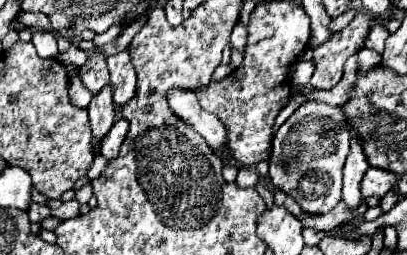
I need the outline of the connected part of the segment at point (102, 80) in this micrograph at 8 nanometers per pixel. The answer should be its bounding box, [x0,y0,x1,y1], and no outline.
[81,51,109,93]

